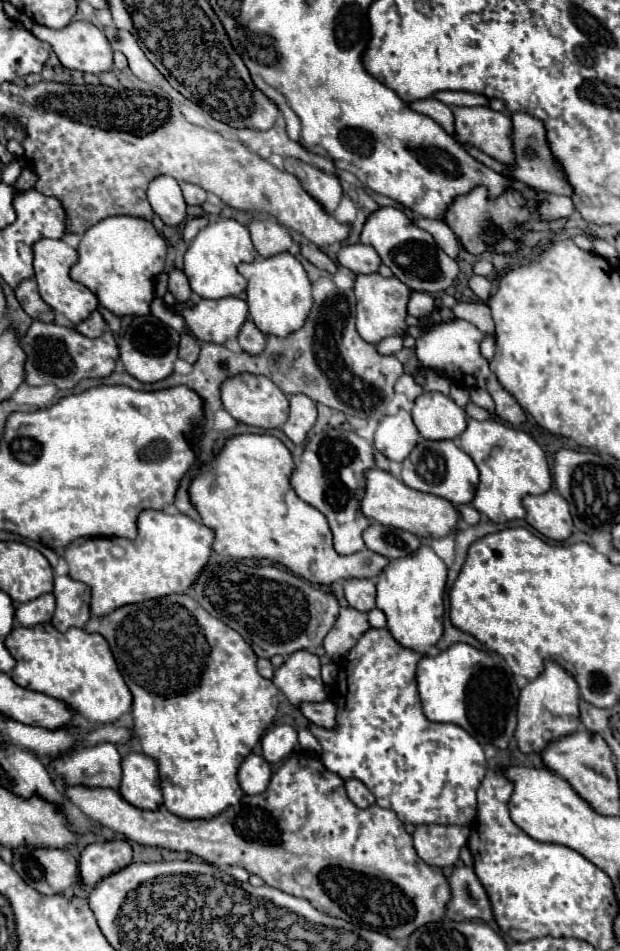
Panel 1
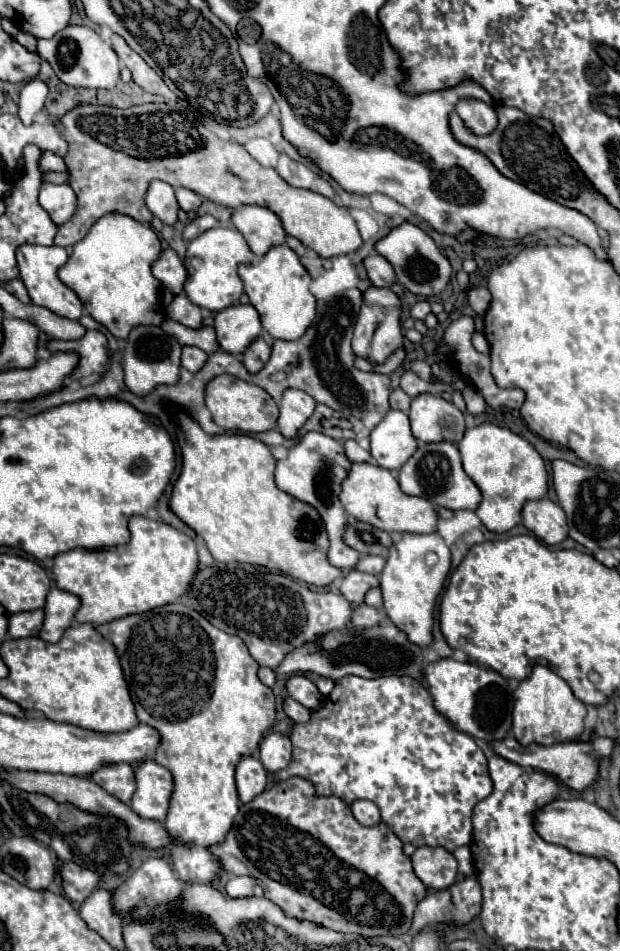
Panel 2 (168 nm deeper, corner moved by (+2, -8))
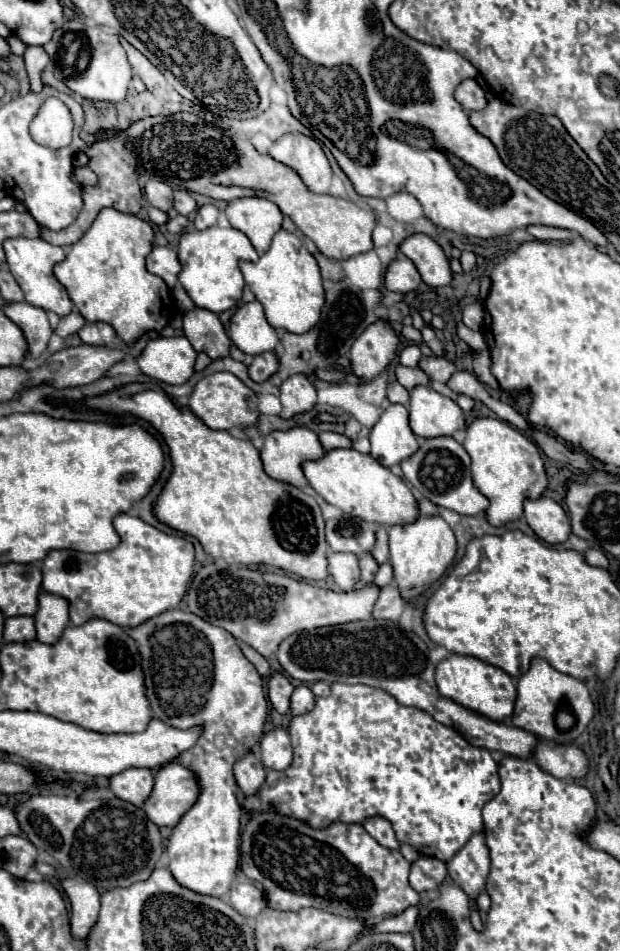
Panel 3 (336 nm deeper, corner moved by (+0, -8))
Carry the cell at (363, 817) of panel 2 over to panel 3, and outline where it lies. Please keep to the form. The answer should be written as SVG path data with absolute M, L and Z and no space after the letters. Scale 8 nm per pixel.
M374 815L374 817L368 817L364 821L364 829L384 847L390 847L390 849L398 849L398 841L394 837L394 829L390 825L388 819L380 817L380 815Z

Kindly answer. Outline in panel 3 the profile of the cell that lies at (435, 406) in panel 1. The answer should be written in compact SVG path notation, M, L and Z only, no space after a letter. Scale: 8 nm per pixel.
M414 387L410 391L410 427L418 437L442 437L464 429L462 409L432 387Z

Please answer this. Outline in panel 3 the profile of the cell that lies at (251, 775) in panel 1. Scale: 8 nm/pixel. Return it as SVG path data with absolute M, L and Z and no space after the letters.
M248 753L246 757L238 759L238 763L234 765L234 777L242 795L250 797L250 795L256 795L258 789L262 787L266 779L266 771L262 761L256 759L252 753Z

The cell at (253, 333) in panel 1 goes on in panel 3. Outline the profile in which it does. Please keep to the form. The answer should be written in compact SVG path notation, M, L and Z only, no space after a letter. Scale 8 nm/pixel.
M266 351L266 353L260 353L254 357L252 365L248 367L248 373L250 373L252 381L266 381L272 373L276 373L276 369L278 369L276 353Z

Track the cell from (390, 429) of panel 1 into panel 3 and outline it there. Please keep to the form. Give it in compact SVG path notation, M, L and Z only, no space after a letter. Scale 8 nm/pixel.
M390 405L370 433L370 455L384 467L392 467L418 451L416 435L408 425L408 409Z

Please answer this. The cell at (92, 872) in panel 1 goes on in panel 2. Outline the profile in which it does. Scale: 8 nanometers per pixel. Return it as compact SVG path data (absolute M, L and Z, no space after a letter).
M64 863L60 867L60 877L66 897L76 903L82 903L96 889L98 883L98 875L94 871L84 871L74 863Z

